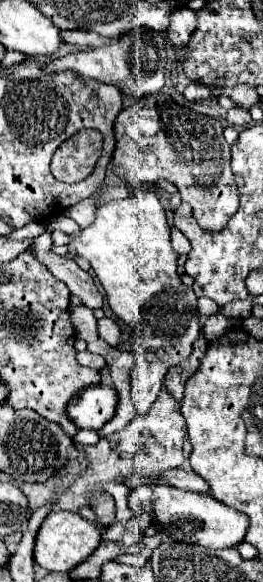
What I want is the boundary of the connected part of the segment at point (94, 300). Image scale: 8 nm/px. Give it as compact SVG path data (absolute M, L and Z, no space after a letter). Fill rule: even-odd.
M45 231L43 235L35 237L35 257L39 257L39 261L55 275L59 277L73 295L77 295L85 305L93 307L93 309L101 309L103 305L103 297L97 291L97 287L93 285L93 279L87 271L83 271L73 259L65 259L61 255L55 255L51 251L51 233Z

